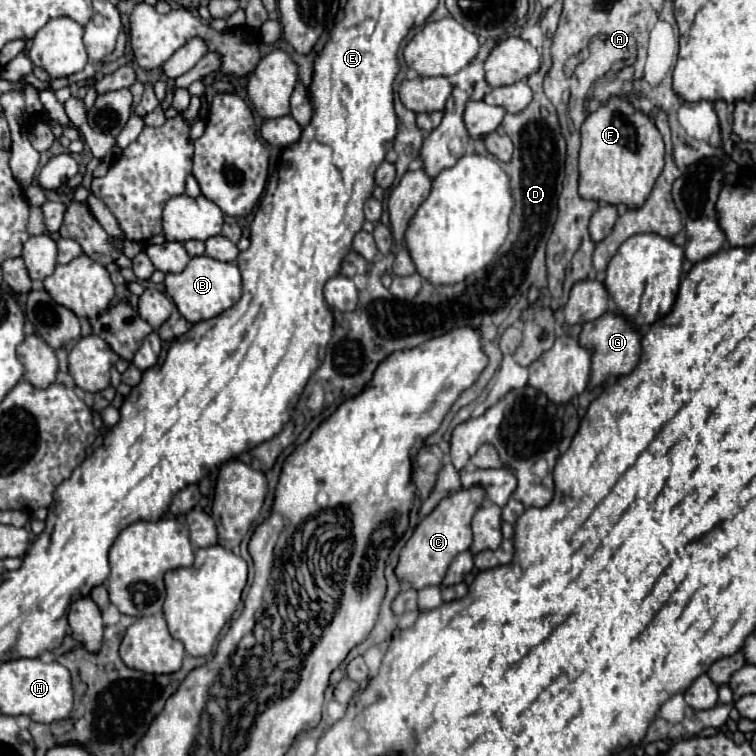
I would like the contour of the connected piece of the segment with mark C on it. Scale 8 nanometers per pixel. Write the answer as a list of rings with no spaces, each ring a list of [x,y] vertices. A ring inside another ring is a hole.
[[[461,489],[449,497],[445,497],[433,513],[429,513],[413,531],[411,539],[405,543],[399,555],[399,563],[395,567],[395,575],[399,581],[407,581],[413,589],[423,587],[439,587],[441,579],[449,563],[461,553],[471,547],[471,517],[479,509],[485,493],[483,489]]]

